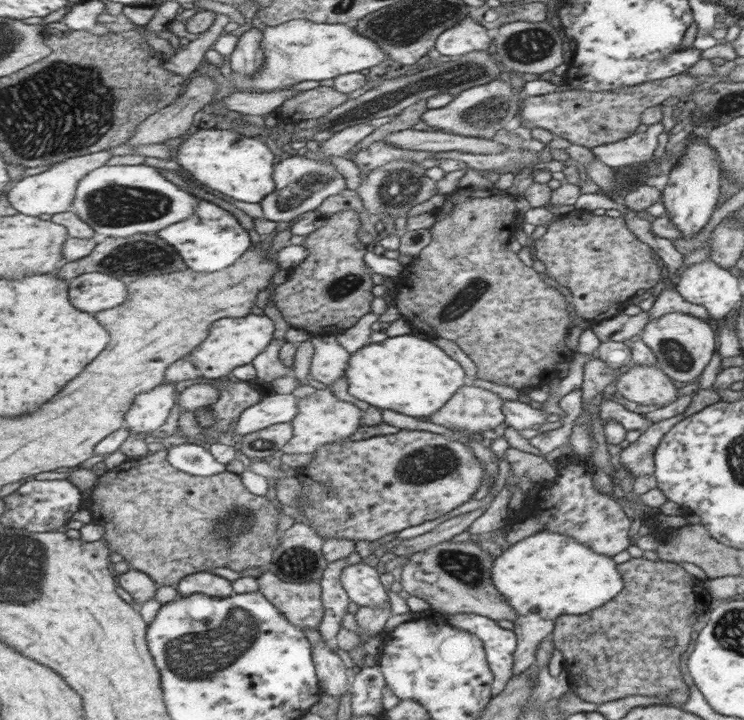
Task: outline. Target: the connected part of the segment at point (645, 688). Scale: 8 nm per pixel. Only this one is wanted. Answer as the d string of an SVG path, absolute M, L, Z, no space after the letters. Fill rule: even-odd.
M630 558L619 564L623 584L621 593L613 599L588 614L559 615L555 619L551 631L554 647L562 653L562 659L569 664L575 664L573 676L575 680L569 682L568 688L573 694L577 694L585 702L601 704L610 700L623 698L629 695L657 696L661 702L687 702L689 688L683 684L683 668L679 668L681 653L689 651L695 643L695 624L699 624L699 614L707 610L711 594L703 587L703 580L689 575L680 564L661 561L647 560L645 558ZM673 638L675 645L671 648L663 646L663 641ZM567 642L581 642L581 648L567 648Z

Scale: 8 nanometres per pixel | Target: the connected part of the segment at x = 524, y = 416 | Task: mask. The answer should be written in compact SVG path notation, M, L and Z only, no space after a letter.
M503 399L502 407L503 413L506 414L505 426L511 426L517 432L524 428L546 427L553 422L553 417L523 402Z

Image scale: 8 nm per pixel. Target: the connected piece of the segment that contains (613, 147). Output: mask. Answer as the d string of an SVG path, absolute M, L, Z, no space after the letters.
M661 123L648 126L643 133L628 135L623 140L603 143L590 148L593 157L615 170L617 166L646 162L657 146L657 135L663 131Z

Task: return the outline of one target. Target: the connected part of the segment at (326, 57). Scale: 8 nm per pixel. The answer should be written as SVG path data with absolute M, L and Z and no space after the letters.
M293 19L272 27L262 27L261 52L263 63L257 75L241 75L232 72L227 84L235 92L245 88L258 88L259 91L289 89L303 80L329 80L349 72L357 72L377 64L389 64L389 59L375 40L359 36L349 24L315 23L305 19Z

